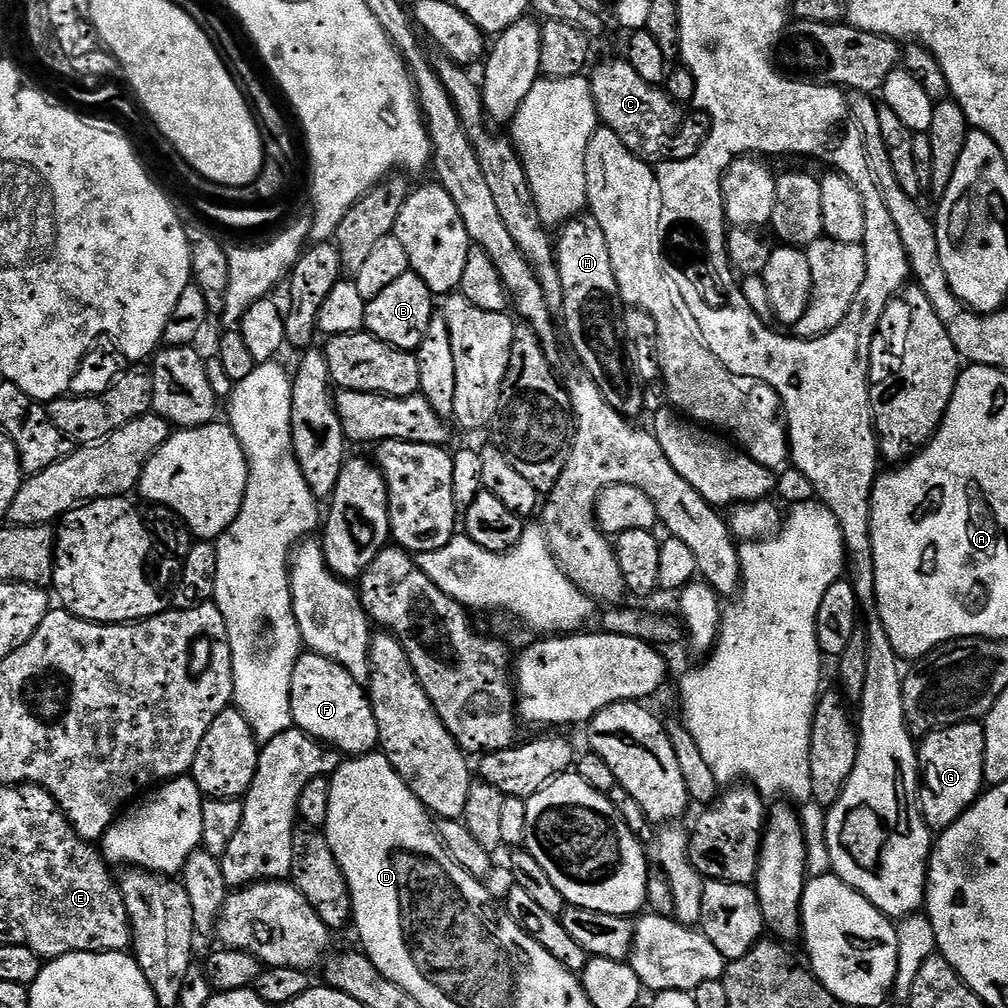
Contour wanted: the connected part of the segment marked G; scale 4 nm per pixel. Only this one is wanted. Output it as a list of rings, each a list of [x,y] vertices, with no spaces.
[[[980,722],[955,724],[939,728],[937,732],[923,737],[918,748],[918,768],[922,773],[922,787],[918,800],[922,805],[924,821],[929,829],[949,828],[964,811],[985,791],[984,783],[984,725]]]

